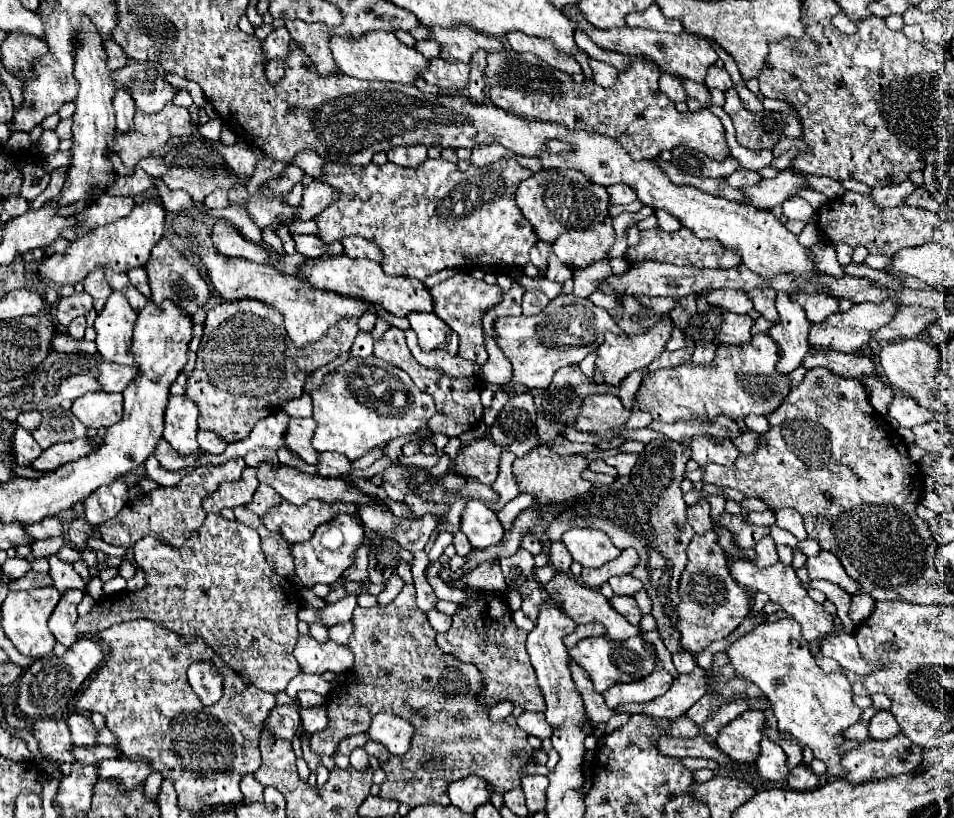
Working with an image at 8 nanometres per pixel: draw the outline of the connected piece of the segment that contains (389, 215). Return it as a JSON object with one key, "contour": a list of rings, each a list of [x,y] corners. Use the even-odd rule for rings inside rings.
{"contour":[[[324,156],[323,174],[320,176],[322,182],[330,184],[332,188],[338,190],[338,198],[328,206],[324,208],[320,214],[314,216],[314,222],[318,226],[318,238],[322,238],[324,242],[336,242],[344,236],[350,236],[350,234],[356,234],[356,236],[364,236],[372,242],[376,242],[376,246],[380,246],[380,250],[384,252],[384,258],[382,258],[382,270],[388,272],[388,274],[404,274],[404,276],[410,276],[410,278],[418,278],[418,280],[424,280],[426,276],[434,274],[434,272],[440,272],[444,268],[484,268],[484,266],[500,266],[500,264],[506,264],[506,266],[524,266],[530,256],[530,248],[532,244],[536,242],[536,234],[534,234],[534,228],[532,224],[524,218],[522,210],[516,206],[516,186],[524,180],[524,178],[530,178],[532,172],[522,168],[516,160],[498,160],[498,162],[492,162],[488,166],[482,166],[482,168],[476,168],[476,166],[470,166],[466,172],[462,172],[456,164],[444,160],[444,158],[438,158],[438,160],[432,160],[432,158],[426,158],[420,166],[416,168],[400,168],[396,164],[390,164],[386,162],[384,166],[378,166],[374,162],[370,162],[368,166],[351,166],[349,164],[342,164],[340,162],[334,162],[330,158]]]}

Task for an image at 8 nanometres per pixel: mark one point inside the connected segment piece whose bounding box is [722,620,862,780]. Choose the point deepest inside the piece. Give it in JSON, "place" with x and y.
{"place":[815,708]}

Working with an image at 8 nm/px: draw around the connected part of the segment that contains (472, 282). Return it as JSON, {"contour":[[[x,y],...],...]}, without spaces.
{"contour":[[[458,272],[456,276],[436,284],[430,288],[434,296],[434,314],[442,318],[460,338],[460,350],[458,356],[476,362],[478,366],[484,366],[488,360],[486,352],[486,340],[484,340],[484,328],[482,328],[482,316],[494,308],[502,300],[500,286],[488,286],[484,280],[476,280],[472,274]]]}

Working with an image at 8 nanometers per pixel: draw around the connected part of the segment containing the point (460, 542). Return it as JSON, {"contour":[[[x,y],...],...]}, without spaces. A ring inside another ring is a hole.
{"contour":[[[460,532],[454,534],[454,548],[456,548],[456,554],[458,554],[458,556],[468,556],[468,554],[472,552],[470,542],[468,542],[468,540],[464,538],[464,534],[460,534]]]}

